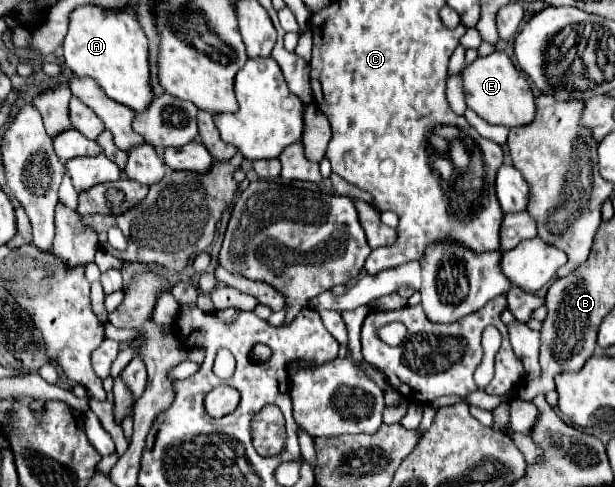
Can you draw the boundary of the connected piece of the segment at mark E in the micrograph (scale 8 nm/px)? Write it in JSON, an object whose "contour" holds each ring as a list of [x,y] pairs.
{"contour":[[[496,50],[486,58],[476,58],[470,66],[462,70],[462,78],[464,78],[468,108],[472,108],[488,124],[516,128],[516,126],[526,126],[534,120],[536,104],[532,88],[504,52]]]}

